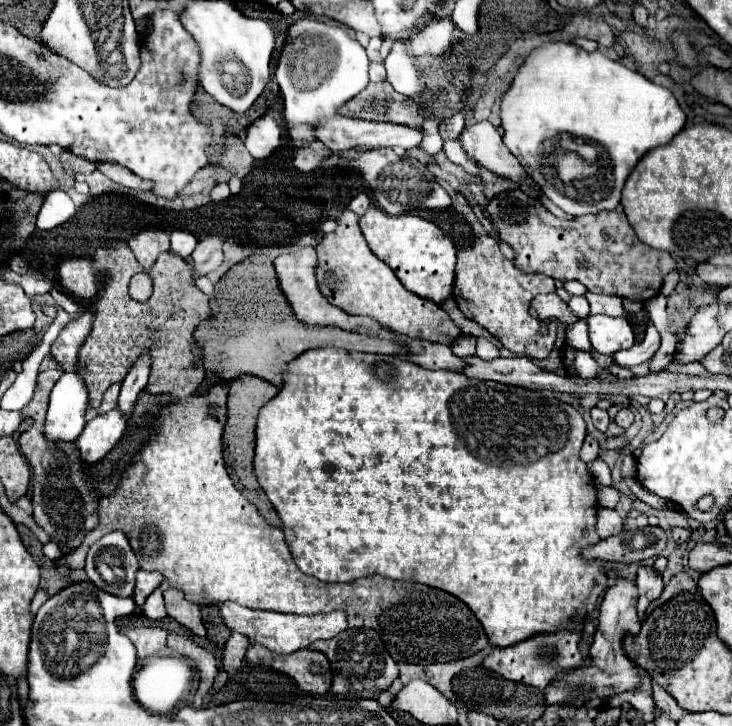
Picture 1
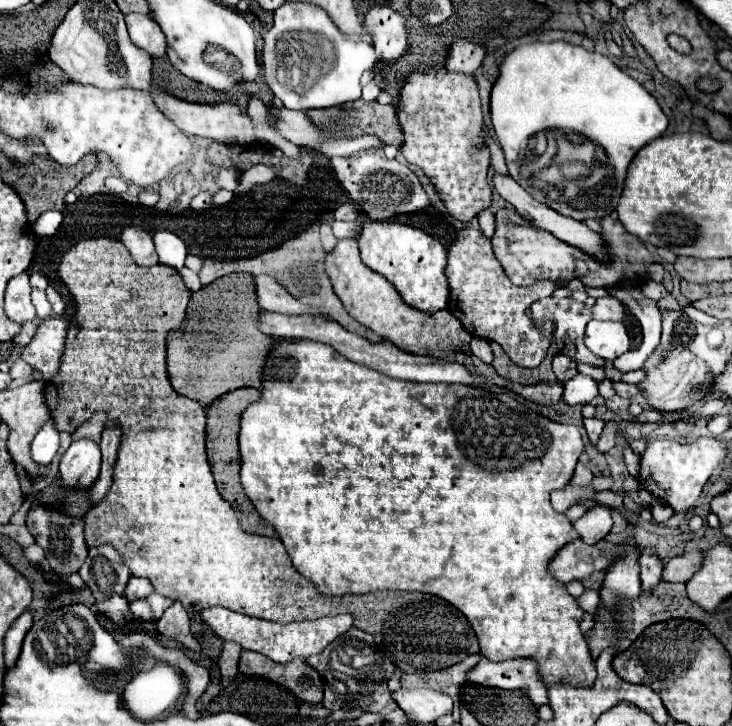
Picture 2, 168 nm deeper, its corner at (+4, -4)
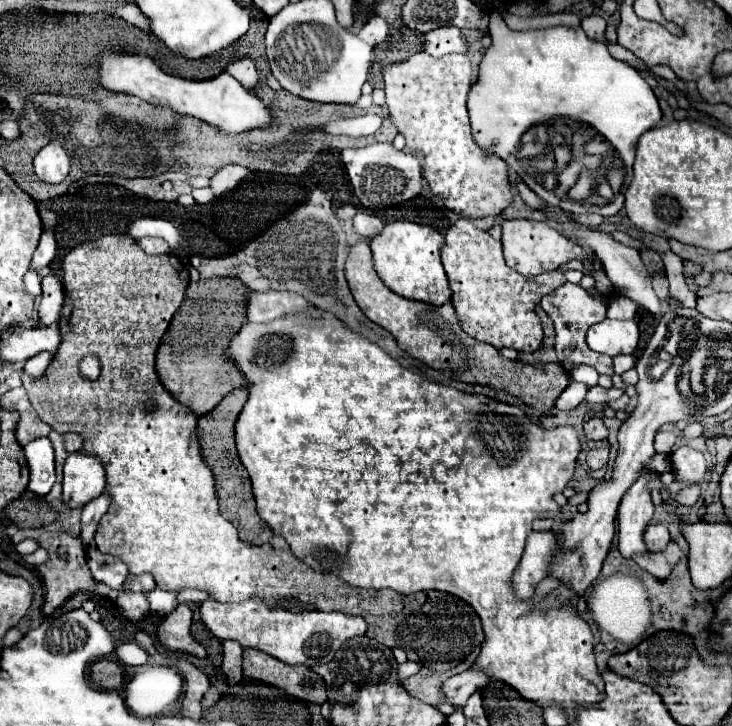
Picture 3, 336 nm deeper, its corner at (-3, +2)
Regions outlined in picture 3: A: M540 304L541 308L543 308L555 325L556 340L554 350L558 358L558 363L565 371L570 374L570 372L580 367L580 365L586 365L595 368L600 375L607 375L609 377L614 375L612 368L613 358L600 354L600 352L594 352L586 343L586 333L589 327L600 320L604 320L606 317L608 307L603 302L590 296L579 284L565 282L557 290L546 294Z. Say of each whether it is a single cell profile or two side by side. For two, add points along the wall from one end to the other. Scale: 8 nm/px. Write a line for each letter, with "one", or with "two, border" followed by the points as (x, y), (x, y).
A: one

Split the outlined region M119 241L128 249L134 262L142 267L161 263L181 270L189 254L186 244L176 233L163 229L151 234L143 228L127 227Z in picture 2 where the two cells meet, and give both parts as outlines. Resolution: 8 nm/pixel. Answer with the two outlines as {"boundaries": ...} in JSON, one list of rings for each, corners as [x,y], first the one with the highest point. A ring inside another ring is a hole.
{"boundaries":[[[[127,227],[122,231],[119,241],[128,249],[128,253],[138,266],[150,267],[159,264],[153,235],[138,227]]],[[[163,229],[152,235],[159,263],[181,270],[185,266],[186,255],[189,254],[183,240],[176,233]]]]}

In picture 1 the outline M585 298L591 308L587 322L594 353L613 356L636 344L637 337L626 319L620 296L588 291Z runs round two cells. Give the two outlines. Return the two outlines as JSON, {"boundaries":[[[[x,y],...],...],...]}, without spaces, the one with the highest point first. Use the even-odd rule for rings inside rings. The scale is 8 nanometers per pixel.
{"boundaries":[[[[588,291],[585,298],[590,303],[590,315],[605,314],[607,316],[625,316],[623,299],[611,294],[595,294]]],[[[589,315],[587,322],[589,340],[594,353],[613,356],[619,350],[631,348],[637,342],[626,316]]]]}

